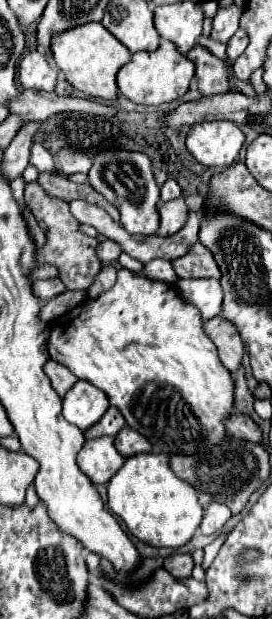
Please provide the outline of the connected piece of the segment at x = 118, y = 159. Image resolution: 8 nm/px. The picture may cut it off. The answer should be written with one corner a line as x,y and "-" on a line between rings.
112,148
106,152
100,152
92,160
92,168
88,172
88,184
102,194
112,206
120,212
120,222
130,234
142,234
152,236
158,230
158,198
160,198
160,186
154,180
152,174
152,162
144,152
130,152

